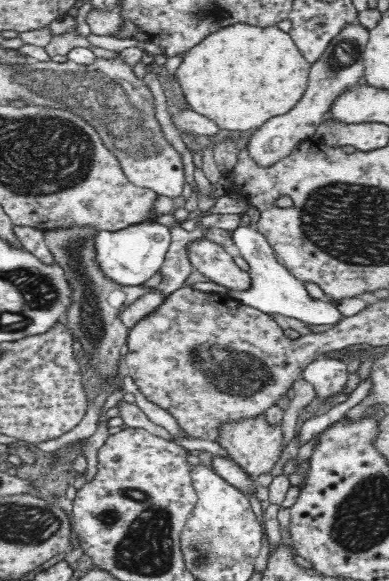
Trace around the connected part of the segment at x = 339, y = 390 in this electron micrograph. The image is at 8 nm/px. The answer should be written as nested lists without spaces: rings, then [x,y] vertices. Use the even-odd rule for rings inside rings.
[[[319,355],[305,367],[302,377],[313,385],[317,398],[323,402],[345,392],[349,370],[343,359]]]

